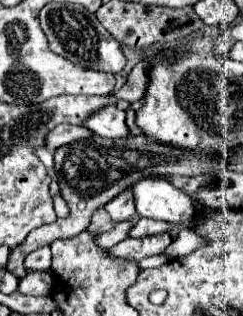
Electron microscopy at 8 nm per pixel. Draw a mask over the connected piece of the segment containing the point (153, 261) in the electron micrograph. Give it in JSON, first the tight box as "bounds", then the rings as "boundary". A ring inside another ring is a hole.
{"bounds":[138,255,170,270],"boundary":[[[155,255],[140,260],[138,262],[138,266],[140,267],[141,270],[144,270],[149,268],[156,268],[159,265],[163,265],[169,261],[170,259],[166,255],[162,256]]]}

